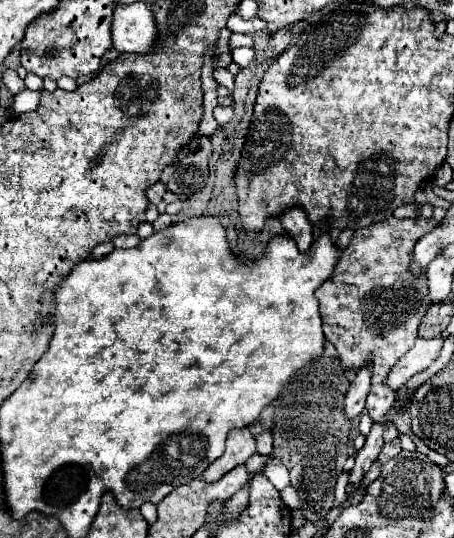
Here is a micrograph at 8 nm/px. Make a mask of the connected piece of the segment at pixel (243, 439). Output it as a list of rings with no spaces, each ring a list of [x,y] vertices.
[[[235,429],[227,435],[227,445],[225,445],[225,455],[219,457],[219,461],[213,461],[209,469],[203,473],[203,481],[215,483],[219,477],[235,469],[237,465],[243,465],[251,455],[255,453],[255,439],[251,437],[249,429]]]

